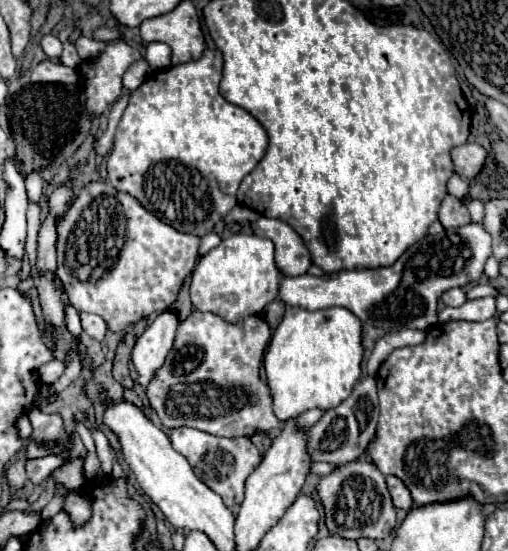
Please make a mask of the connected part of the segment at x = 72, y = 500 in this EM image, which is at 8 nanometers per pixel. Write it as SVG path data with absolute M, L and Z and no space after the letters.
M69 492L63 510L71 514L71 520L75 526L81 526L91 518L91 506L81 492Z

